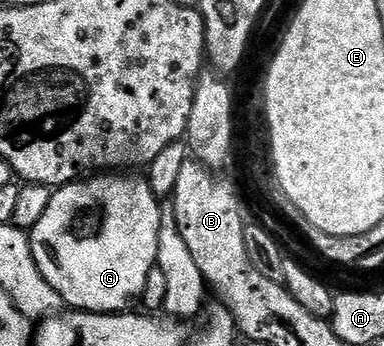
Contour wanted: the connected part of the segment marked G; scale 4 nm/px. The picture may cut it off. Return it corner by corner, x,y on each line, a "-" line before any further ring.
93,175
62,185
52,194
43,217
29,233
29,246
45,282
61,296
66,306
86,313
123,313
145,296
149,272
157,264
161,205
144,176

